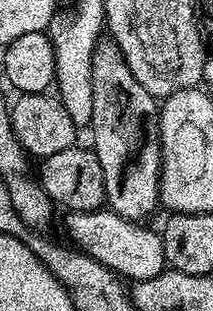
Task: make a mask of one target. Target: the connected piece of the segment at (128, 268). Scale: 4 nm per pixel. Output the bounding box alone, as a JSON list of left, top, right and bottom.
[64,208,166,283]

